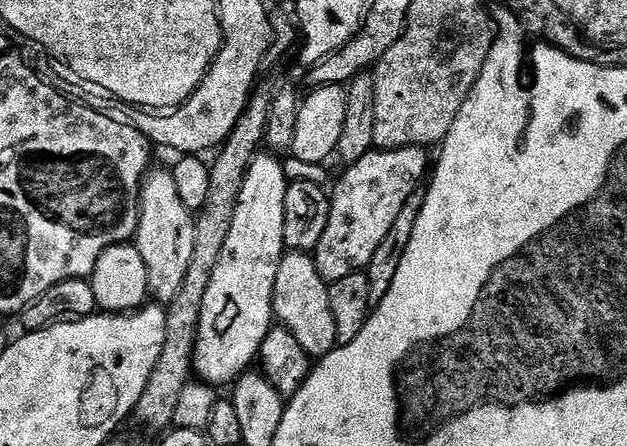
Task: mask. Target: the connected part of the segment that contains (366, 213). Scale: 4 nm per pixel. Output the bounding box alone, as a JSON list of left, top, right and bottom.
[315,144,431,282]

